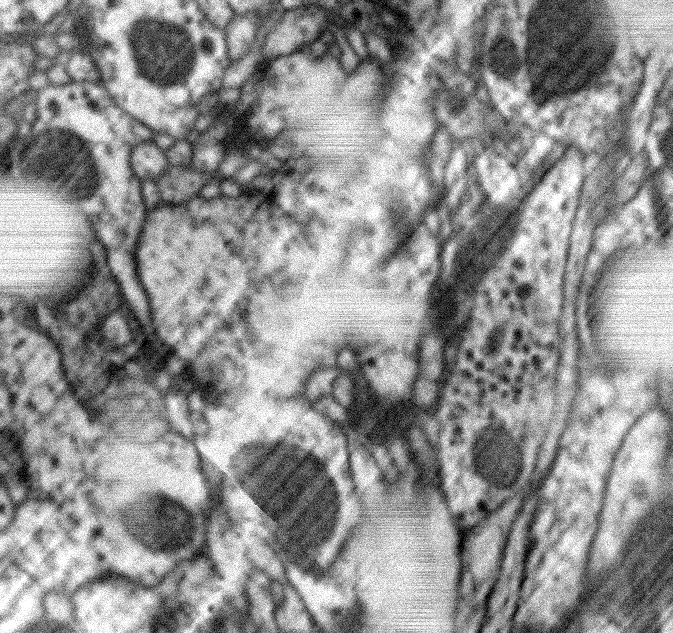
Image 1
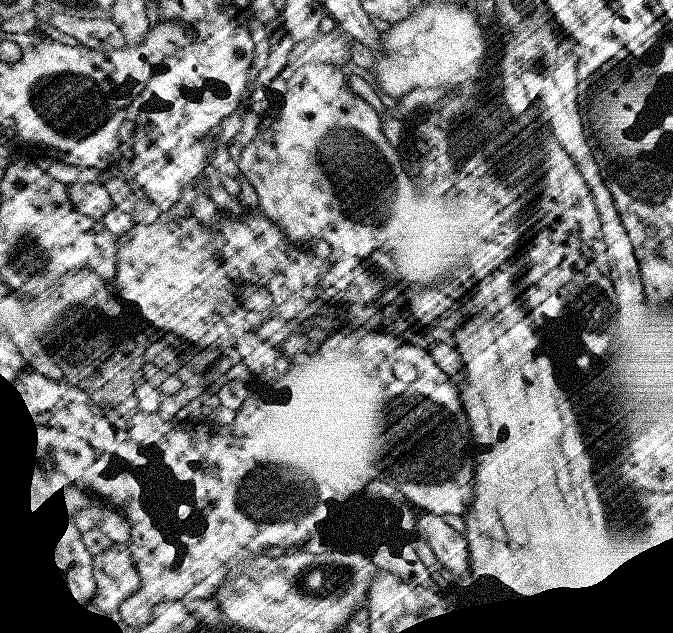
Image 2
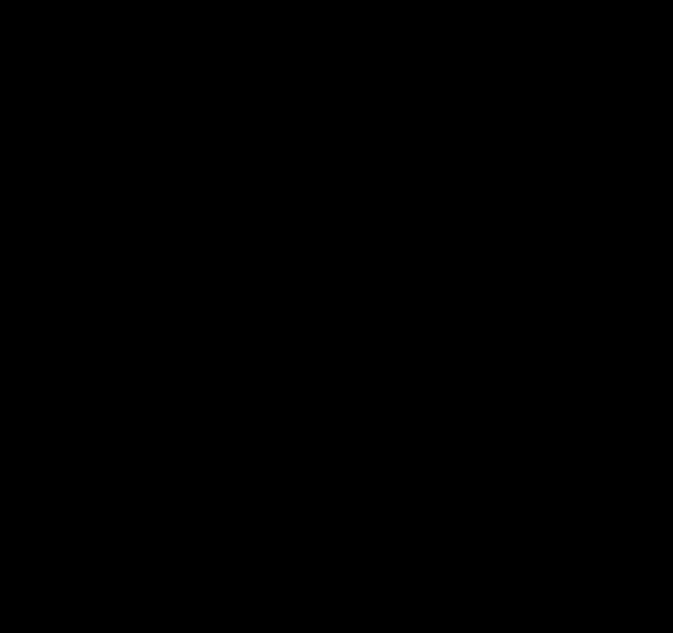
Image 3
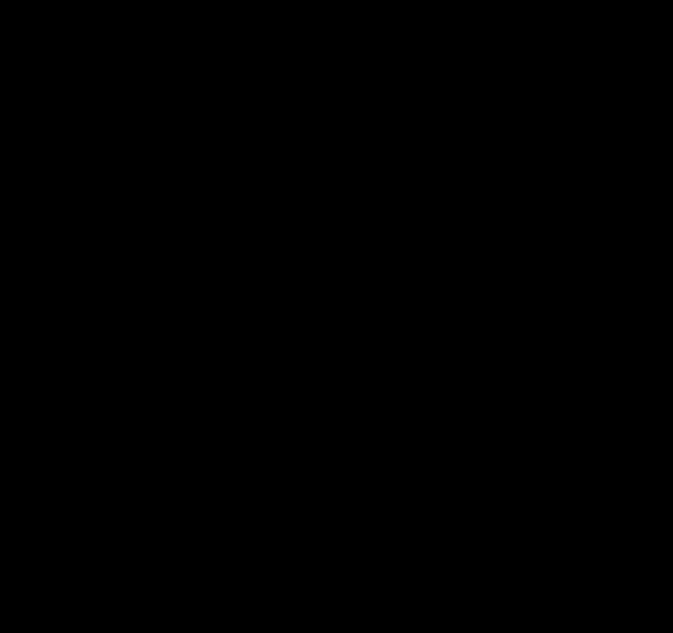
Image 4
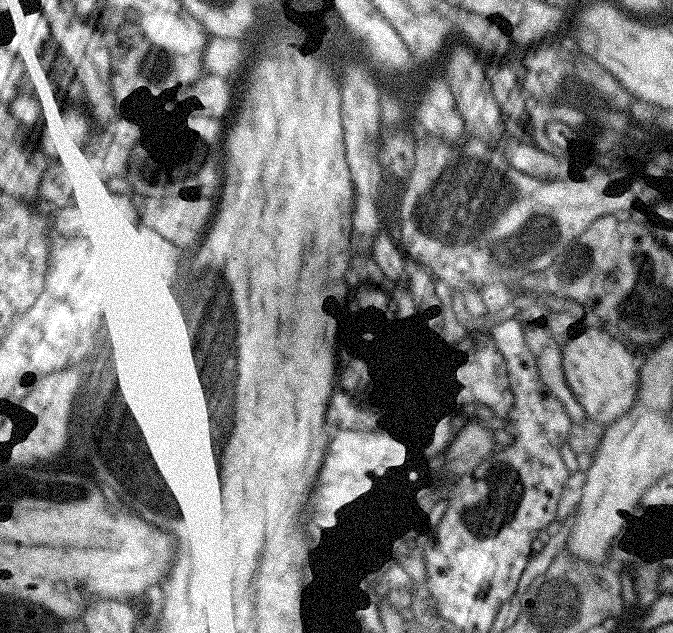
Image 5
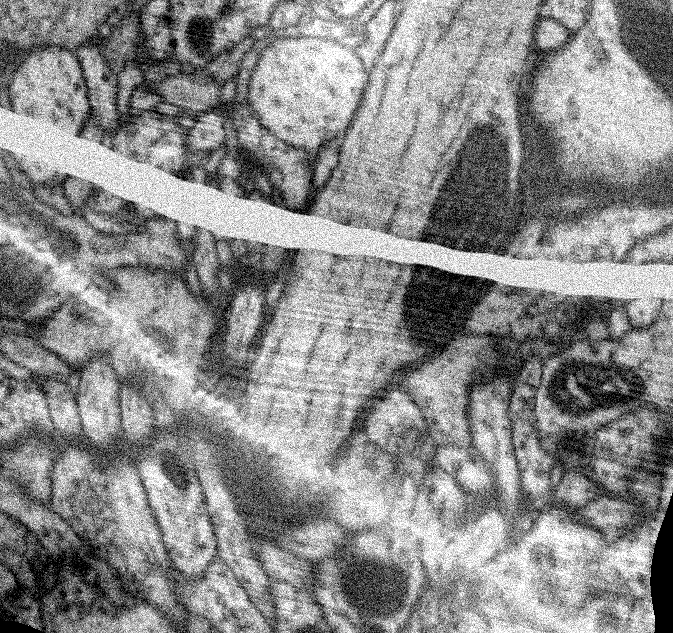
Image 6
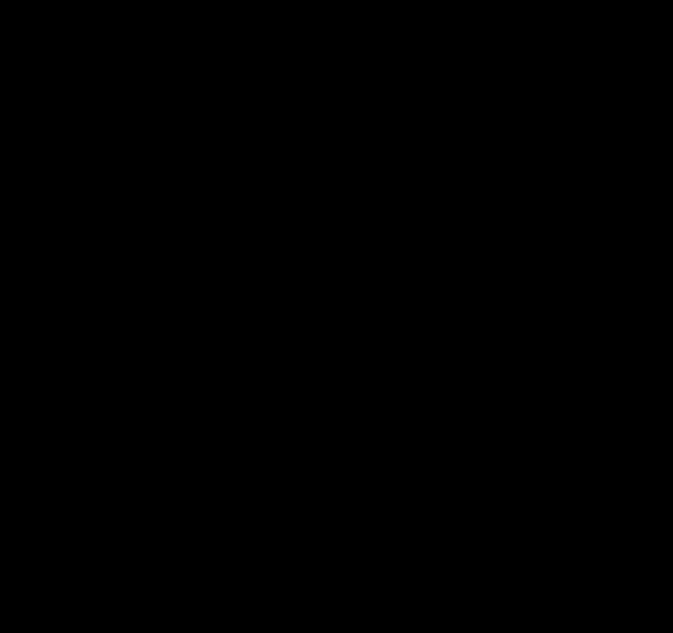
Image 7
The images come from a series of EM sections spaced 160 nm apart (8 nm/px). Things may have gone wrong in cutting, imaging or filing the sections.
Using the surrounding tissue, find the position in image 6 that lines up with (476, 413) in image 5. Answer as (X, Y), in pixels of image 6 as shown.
(199, 117)

